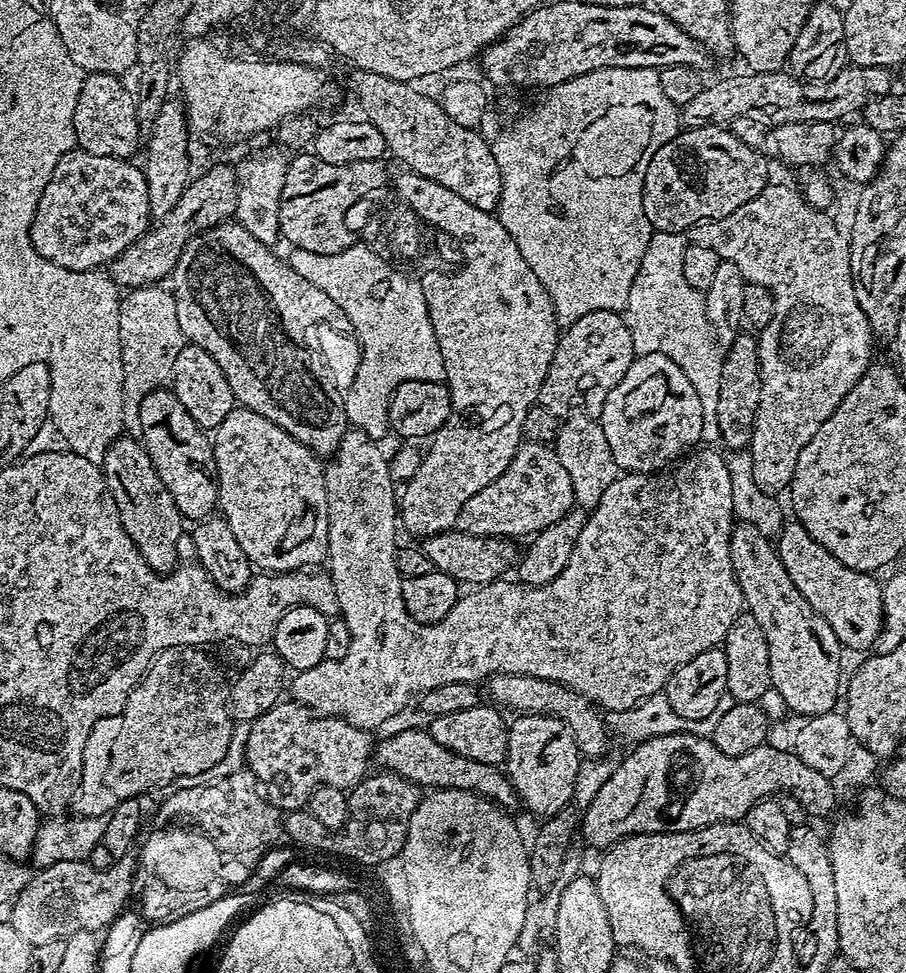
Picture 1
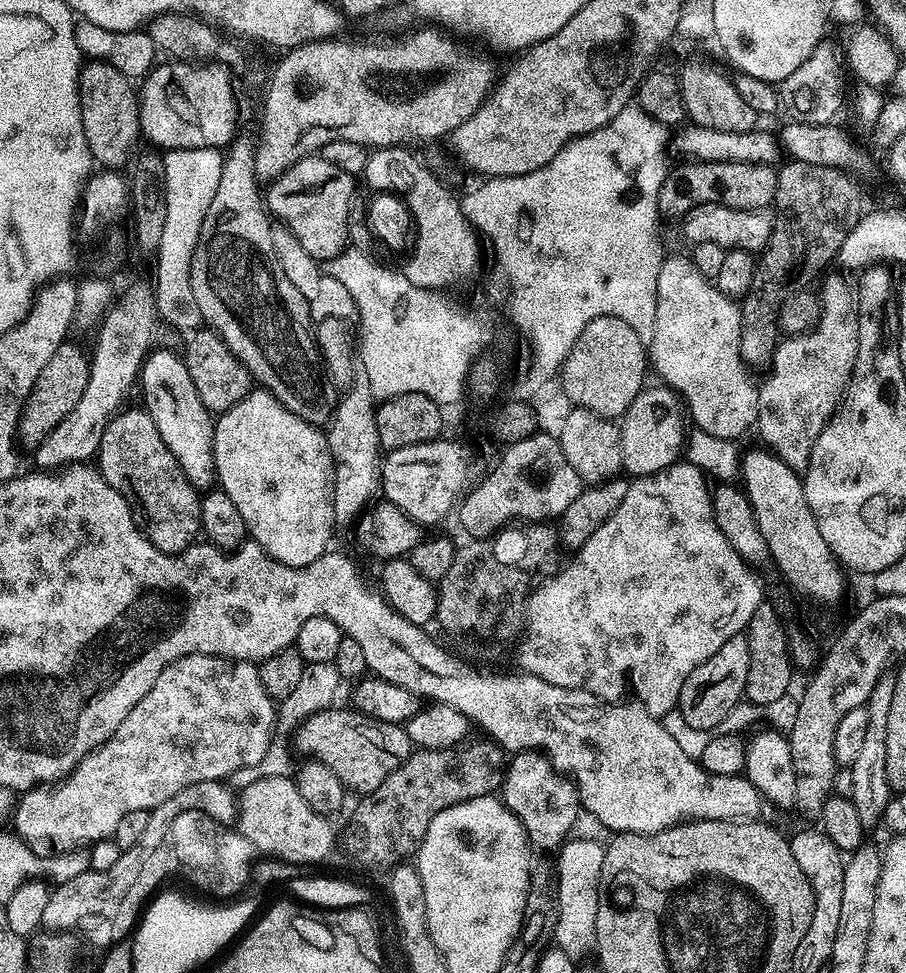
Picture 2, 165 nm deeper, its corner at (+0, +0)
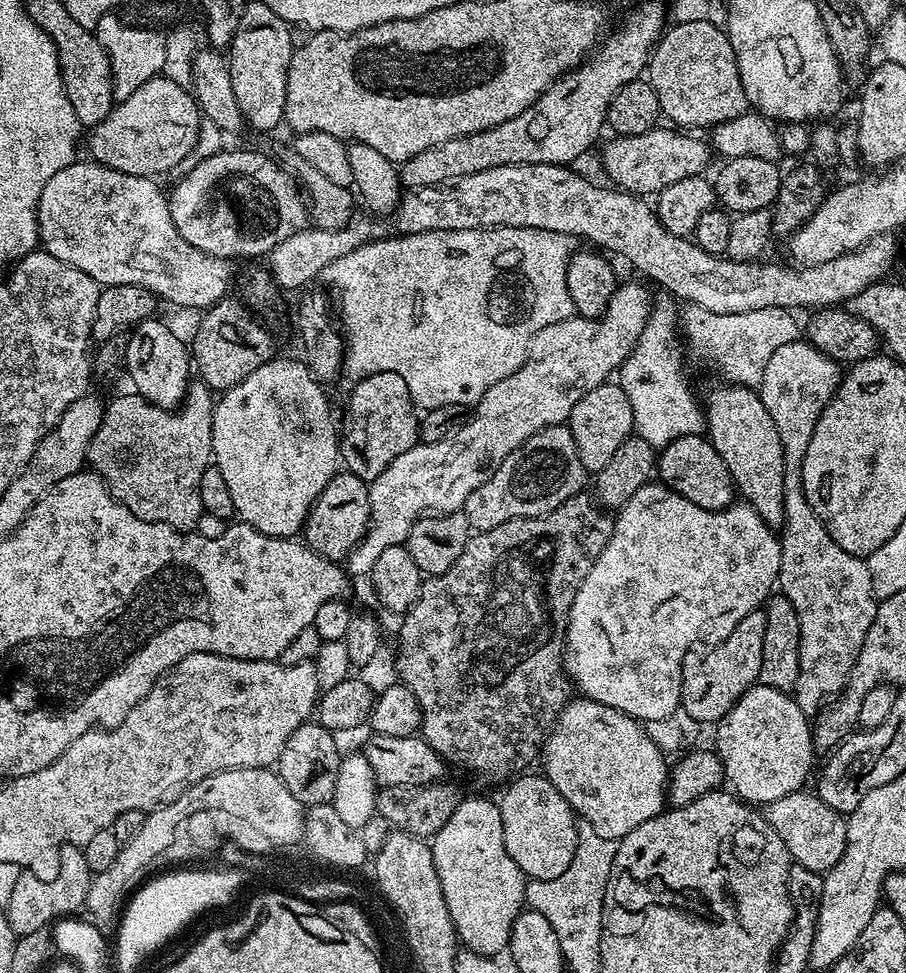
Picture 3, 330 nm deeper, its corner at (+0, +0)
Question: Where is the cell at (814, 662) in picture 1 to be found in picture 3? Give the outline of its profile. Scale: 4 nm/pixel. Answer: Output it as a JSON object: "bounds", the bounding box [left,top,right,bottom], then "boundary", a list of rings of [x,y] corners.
{"bounds":[658,435,738,512],"boundary":[[[707,435],[680,437],[666,445],[658,456],[658,476],[668,487],[680,492],[694,506],[702,506],[711,512],[731,508],[738,493],[732,483],[732,475],[718,450],[714,450]]]}

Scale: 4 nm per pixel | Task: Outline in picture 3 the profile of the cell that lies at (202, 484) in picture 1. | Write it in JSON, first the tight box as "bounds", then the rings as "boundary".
{"bounds":[123,318,190,409],"boundary":[[[157,318],[140,321],[131,329],[128,338],[128,349],[123,359],[123,367],[128,368],[128,376],[137,393],[157,404],[160,408],[173,409],[188,393],[190,377],[190,348],[184,344]]]}

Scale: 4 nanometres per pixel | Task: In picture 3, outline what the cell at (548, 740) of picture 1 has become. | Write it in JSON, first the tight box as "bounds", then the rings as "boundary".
{"bounds":[499,775,578,880],"boundary":[[[517,775],[504,797],[499,797],[502,834],[510,858],[528,880],[553,880],[558,874],[566,874],[566,866],[574,862],[578,817],[547,776],[528,775]]]}

